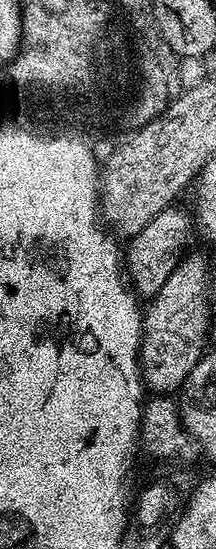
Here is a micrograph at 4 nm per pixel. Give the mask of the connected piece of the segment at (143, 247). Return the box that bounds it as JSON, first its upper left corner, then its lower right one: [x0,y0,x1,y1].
[125,204,193,299]

